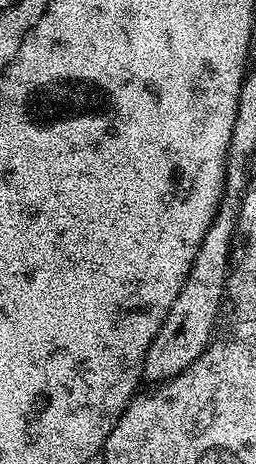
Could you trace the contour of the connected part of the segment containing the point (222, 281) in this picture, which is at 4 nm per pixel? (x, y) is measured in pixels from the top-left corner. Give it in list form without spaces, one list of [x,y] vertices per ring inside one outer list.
[[[229,204],[223,205],[221,209],[219,209],[219,212],[217,216],[214,218],[214,222],[210,227],[208,228],[208,232],[204,236],[204,240],[200,244],[200,252],[196,256],[196,260],[192,264],[192,268],[188,272],[188,276],[184,280],[184,288],[180,288],[180,296],[176,296],[176,300],[172,304],[172,308],[168,312],[168,316],[164,320],[164,324],[160,328],[160,332],[156,332],[156,338],[152,340],[150,343],[150,347],[148,348],[148,352],[146,353],[146,364],[144,367],[144,374],[147,379],[151,378],[151,383],[157,384],[160,382],[166,381],[168,378],[175,378],[180,372],[184,372],[188,367],[191,366],[192,363],[195,362],[195,360],[203,354],[207,348],[207,346],[210,345],[212,339],[215,337],[216,334],[216,327],[219,325],[220,322],[220,314],[218,318],[218,309],[223,309],[224,306],[224,291],[226,288],[226,276],[228,273],[228,259],[231,257],[232,254],[232,245],[230,246],[230,237],[232,237],[234,234],[236,234],[236,210],[235,207],[232,205],[231,207]]]

